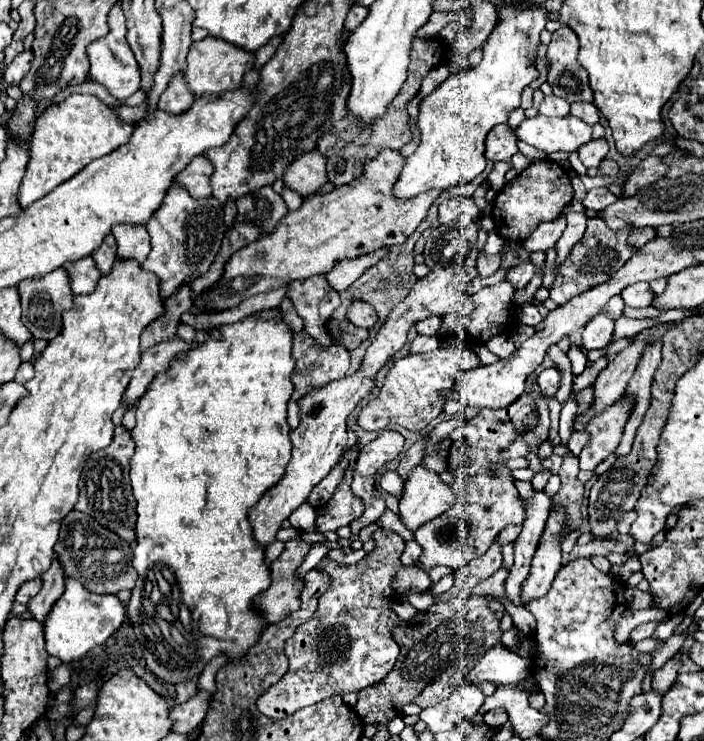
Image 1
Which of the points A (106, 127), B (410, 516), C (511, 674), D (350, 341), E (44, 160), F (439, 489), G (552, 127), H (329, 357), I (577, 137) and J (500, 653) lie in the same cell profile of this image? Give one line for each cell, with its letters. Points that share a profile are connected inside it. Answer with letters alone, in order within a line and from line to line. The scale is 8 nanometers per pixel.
A E
B F
C J
D
G I
H

